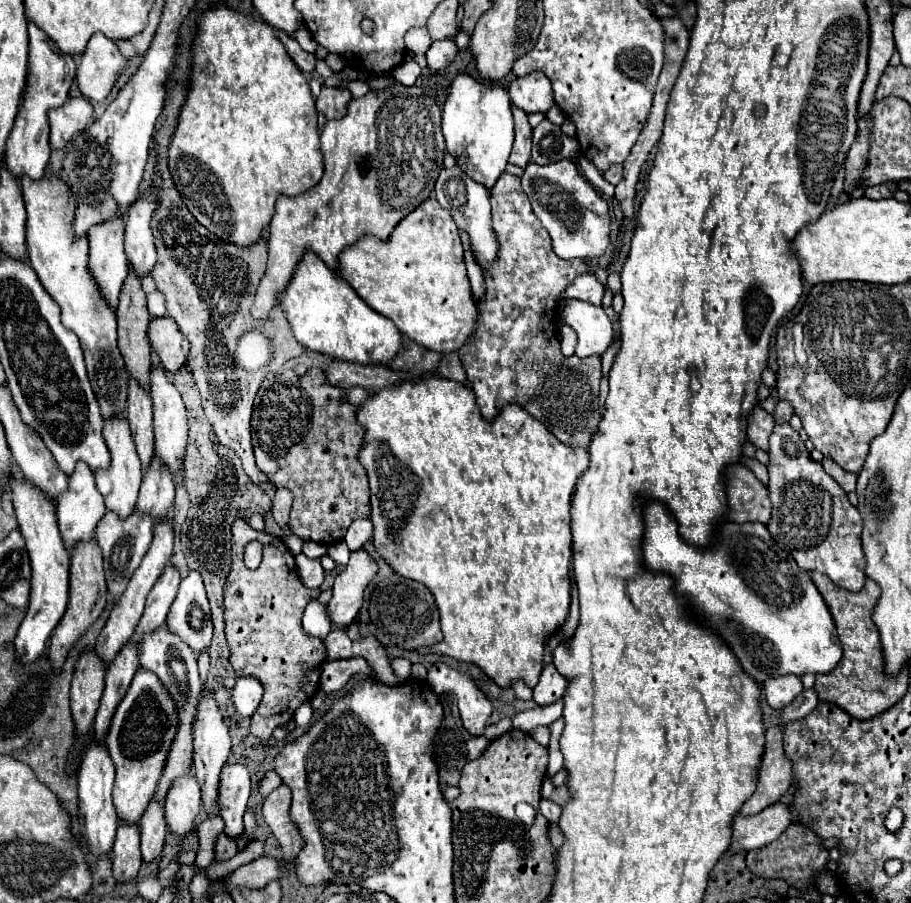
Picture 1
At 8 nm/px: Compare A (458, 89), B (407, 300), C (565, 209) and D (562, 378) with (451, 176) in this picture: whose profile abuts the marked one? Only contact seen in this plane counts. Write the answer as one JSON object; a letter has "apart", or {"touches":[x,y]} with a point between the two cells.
{"A":{"touches":[473,179]},"B":{"touches":[447,211]},"C":"apart","D":{"touches":[495,233]}}

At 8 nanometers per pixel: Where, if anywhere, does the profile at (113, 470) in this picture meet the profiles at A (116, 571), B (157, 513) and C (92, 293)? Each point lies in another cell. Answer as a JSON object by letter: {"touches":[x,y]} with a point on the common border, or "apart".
{"A":{"touches":[120,515]},"B":{"touches":[138,489]},"C":{"touches":[113,414]}}

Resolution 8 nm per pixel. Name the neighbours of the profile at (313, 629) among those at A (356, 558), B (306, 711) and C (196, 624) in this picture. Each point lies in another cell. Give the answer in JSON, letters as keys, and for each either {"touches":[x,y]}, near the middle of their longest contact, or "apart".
{"A":{"touches":[329,616]},"B":"apart","C":"apart"}

